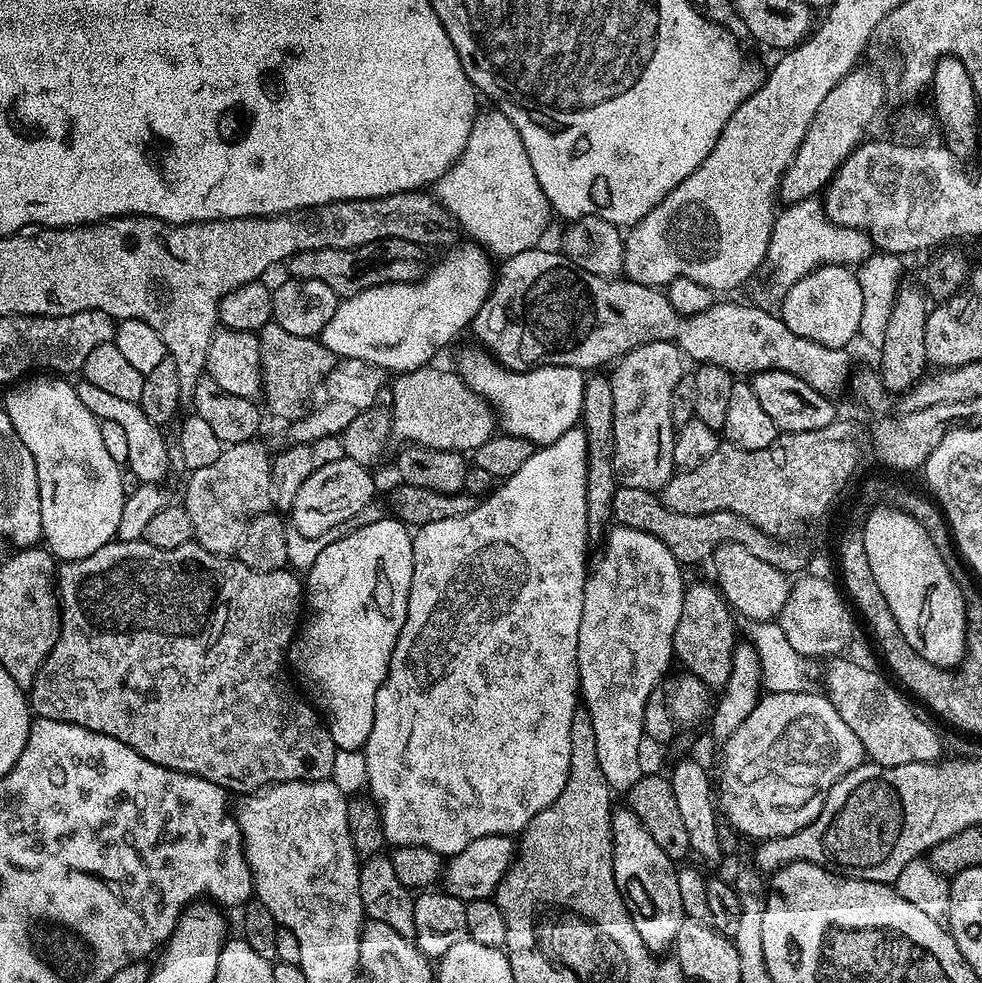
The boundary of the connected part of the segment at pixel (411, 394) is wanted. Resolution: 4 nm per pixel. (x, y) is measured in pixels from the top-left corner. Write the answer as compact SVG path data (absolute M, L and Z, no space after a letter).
M425 366L415 368L412 372L402 372L391 381L392 401L392 431L400 442L412 446L446 450L468 454L482 442L486 442L497 431L498 420L494 409L455 371L443 372L440 368Z

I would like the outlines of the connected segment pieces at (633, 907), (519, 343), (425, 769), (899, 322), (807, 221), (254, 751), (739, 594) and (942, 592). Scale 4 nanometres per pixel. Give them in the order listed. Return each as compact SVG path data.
M617 807L612 813L612 865L614 882L627 901L628 913L642 934L642 940L654 954L664 954L673 947L685 914L682 910L682 894L678 894L678 868L666 858L662 846L650 838L650 830L631 808Z
M535 246L525 250L522 253L516 253L513 256L507 257L503 261L501 268L499 265L498 271L494 276L492 285L492 293L486 298L484 308L478 310L478 314L472 319L470 332L473 332L478 339L484 340L483 347L494 357L495 363L501 368L508 368L512 372L527 372L530 368L537 366L555 366L558 368L578 368L581 370L596 370L599 364L611 365L617 358L624 356L630 350L634 350L638 346L642 346L651 340L671 340L684 353L689 361L696 360L697 365L713 364L714 366L722 366L726 371L739 374L751 374L754 372L765 372L766 370L782 370L786 374L794 374L794 378L802 378L802 382L806 382L806 386L814 386L814 390L818 390L822 395L832 398L835 397L835 392L845 391L846 385L850 380L850 373L853 371L852 360L847 356L847 351L839 348L831 348L830 346L822 346L813 340L802 338L798 334L794 334L794 330L790 330L790 326L786 326L786 322L782 322L779 315L775 311L767 312L764 308L755 308L752 304L723 304L717 302L711 304L706 310L702 310L702 314L694 314L681 318L674 310L674 306L670 306L667 295L659 287L651 284L639 284L627 278L609 278L599 276L598 274L590 274L590 270L582 270L574 262L570 262L570 258L565 256L563 251L543 252L543 247Z
M577 426L566 430L562 438L558 438L553 444L537 447L526 462L522 462L522 470L518 470L512 476L503 481L504 484L495 489L487 498L481 499L476 508L469 513L458 517L443 519L440 522L430 522L415 529L412 538L412 553L414 554L414 574L410 578L410 598L406 610L406 622L402 622L402 630L398 634L398 642L394 646L394 654L390 658L388 678L378 690L374 702L374 730L370 730L370 738L365 742L362 749L366 758L366 770L368 771L368 787L371 799L376 801L376 807L380 810L380 821L384 827L384 838L389 845L413 844L434 850L441 858L457 856L474 838L486 838L487 836L512 836L524 831L524 828L533 820L558 794L562 794L562 786L566 786L566 778L570 770L570 722L574 718L578 707L578 693L580 691L580 668L576 665L576 647L578 646L578 626L582 618L582 602L584 601L584 584L588 580L590 564L588 558L588 515L586 514L586 470L588 469L588 436L583 427Z
M901 287L897 293L896 302L892 307L890 322L886 322L884 340L878 345L880 365L878 371L884 388L890 394L903 394L925 375L929 367L926 354L926 322L930 311L930 300L925 289Z
M817 197L800 200L798 204L783 207L773 220L766 257L767 265L772 270L770 288L777 294L783 294L794 282L808 276L815 267L824 267L826 264L859 266L875 250L875 244L867 232L829 222L823 203Z
M142 538L116 540L81 560L61 563L58 568L58 592L62 597L58 642L54 642L51 654L42 662L30 689L30 708L39 719L66 722L118 738L118 742L126 742L130 750L142 754L142 758L158 766L209 780L229 793L255 794L271 785L291 780L327 780L331 777L337 746L317 709L307 699L299 700L284 677L286 657L302 620L302 580L295 571L284 568L273 572L250 570L250 566L241 560L232 556L215 556L195 542L174 550L158 550L158 546L150 546Z
M723 544L712 553L710 567L716 571L714 583L719 588L721 596L737 613L741 612L741 617L771 621L779 617L788 597L790 580L770 562L762 562L762 558L754 558L754 554L750 554L750 550L746 550L746 546L741 544Z
M876 506L871 509L868 521L863 521L864 553L868 559L867 571L872 571L872 580L876 583L875 591L881 600L894 614L894 622L898 622L898 630L902 638L926 662L930 662L941 670L959 669L966 651L966 609L964 593L960 591L957 577L948 569L948 561L938 554L936 541L918 526L910 514L899 512L897 508Z

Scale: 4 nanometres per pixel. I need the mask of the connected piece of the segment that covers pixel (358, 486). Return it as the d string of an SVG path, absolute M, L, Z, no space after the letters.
M347 458L338 462L330 462L330 466L322 466L322 470L314 470L292 503L290 523L304 535L318 536L326 534L330 526L345 522L350 517L358 514L362 507L373 503L376 484L365 465Z

